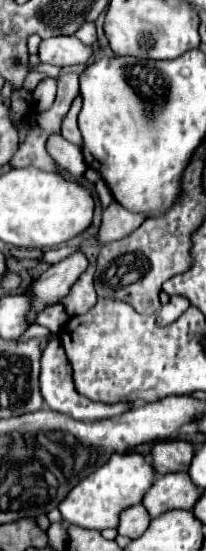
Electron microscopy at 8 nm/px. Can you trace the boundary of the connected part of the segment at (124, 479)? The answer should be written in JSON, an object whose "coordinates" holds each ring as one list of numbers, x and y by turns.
{"coordinates":[[113,453,105,465,97,467,97,471,93,471,77,487,69,491,69,495,59,505,59,511,65,521,85,529,103,531,109,527,117,527,119,513,131,505,141,503,153,479,155,479,153,467,139,453,123,453,123,455]]}

